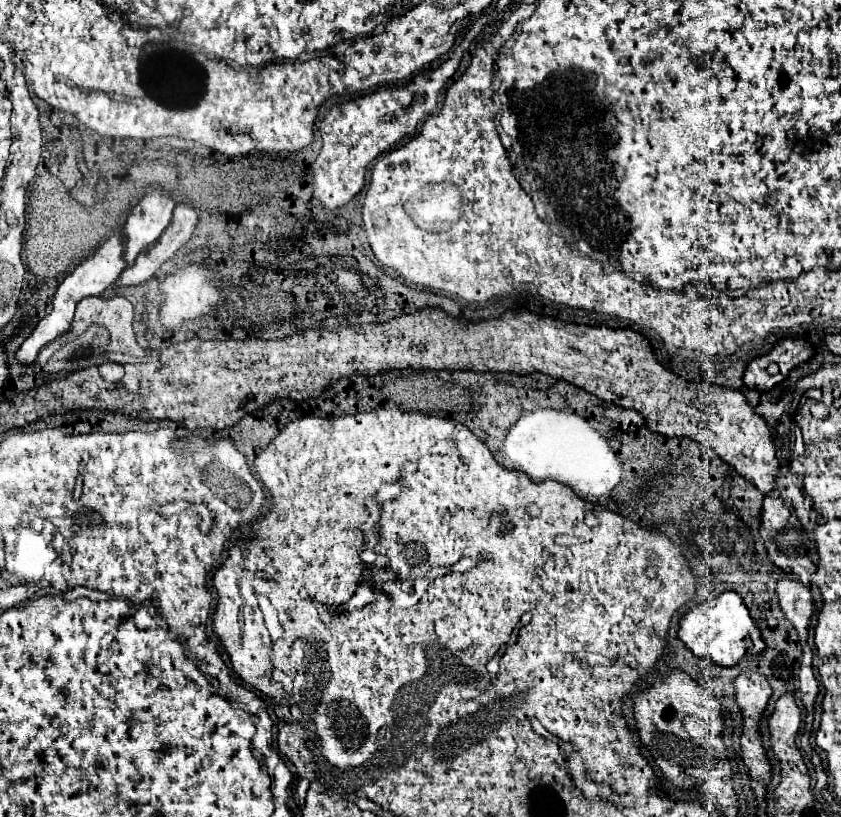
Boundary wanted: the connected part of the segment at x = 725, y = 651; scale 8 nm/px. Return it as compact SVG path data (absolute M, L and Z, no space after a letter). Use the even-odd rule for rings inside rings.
M723 592L713 600L689 610L681 620L679 638L693 654L709 658L723 668L737 666L745 656L759 656L765 650L759 626L749 616L749 610L743 604L741 596L735 592Z

